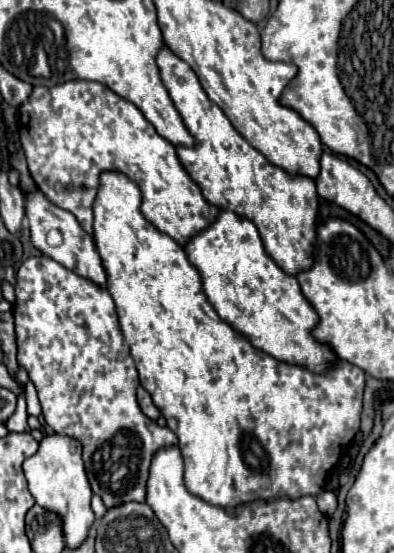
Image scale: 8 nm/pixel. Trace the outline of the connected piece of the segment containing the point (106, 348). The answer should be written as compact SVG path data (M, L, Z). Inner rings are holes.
M48 256L28 258L16 274L16 344L18 366L24 368L36 386L42 416L54 432L76 438L84 448L84 466L90 486L102 496L104 504L118 506L122 502L146 500L146 478L150 458L156 450L178 442L170 428L158 426L142 414L136 402L136 388L140 386L134 360L124 344L116 306L108 290L96 282L64 268Z

